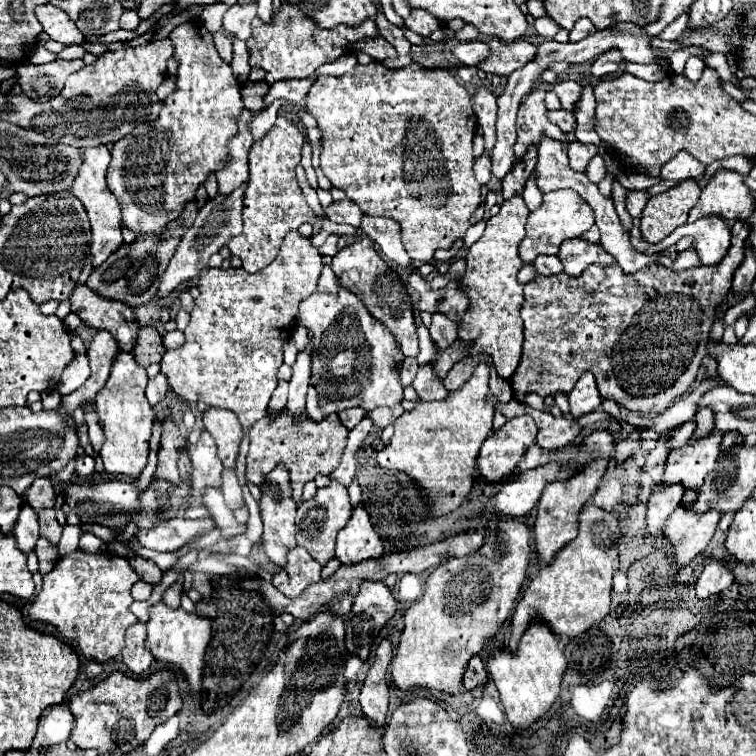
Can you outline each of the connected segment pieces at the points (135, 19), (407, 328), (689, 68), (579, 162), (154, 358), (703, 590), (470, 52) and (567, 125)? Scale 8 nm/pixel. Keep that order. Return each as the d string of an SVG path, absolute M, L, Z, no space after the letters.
M125 9L121 15L121 29L137 29L137 25L141 23L139 15L135 9Z
M361 239L349 247L343 247L337 251L331 263L333 271L339 275L341 285L349 287L355 295L359 295L369 309L369 313L385 323L391 333L395 335L397 343L401 345L401 351L405 357L417 357L419 347L417 347L417 333L415 333L415 321L413 321L413 309L411 309L411 299L407 289L399 283L399 277L395 271L389 269L389 265L381 259L381 255L375 251L371 239Z
M689 57L687 65L685 65L685 75L691 77L693 81L697 81L701 77L703 69L705 69L705 63L699 57Z
M577 139L569 143L569 161L571 161L571 167L575 171L585 171L589 159L595 157L595 155L597 155L597 147L595 145L581 143Z
M143 325L139 329L139 335L137 335L137 341L135 341L135 359L139 365L147 367L151 363L159 363L163 353L165 353L165 347L161 343L161 335L157 333L155 327L151 325Z
M711 557L705 563L705 569L701 573L701 577L695 583L697 589L697 597L707 599L711 595L719 595L723 593L731 583L733 583L733 571L725 565L725 561Z
M467 41L467 43L457 43L453 49L453 55L459 59L463 65L477 65L483 61L483 57L491 55L491 47L487 41Z
M559 109L559 111L547 111L549 119L565 133L573 131L573 125L575 125L575 117L571 111L565 111L565 109Z

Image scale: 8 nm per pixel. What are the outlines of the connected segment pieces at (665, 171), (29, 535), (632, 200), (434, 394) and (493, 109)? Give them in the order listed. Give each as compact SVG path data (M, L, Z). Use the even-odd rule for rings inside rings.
M679 151L665 165L661 165L659 177L663 181L681 181L687 177L699 179L703 175L703 171L705 171L705 167L699 161L695 161L693 155L689 155L687 151Z
M21 505L21 513L13 527L13 535L17 539L17 547L23 549L25 553L35 549L35 543L39 539L39 521L37 521L37 511L33 507Z
M629 191L627 193L627 211L631 213L631 217L639 217L645 203L647 203L647 195L643 191Z
M433 361L419 367L419 373L417 373L415 381L413 381L413 387L415 387L419 399L423 399L423 401L445 399L447 397L447 389L443 385L443 379L435 373Z
M477 87L471 95L473 109L479 125L483 127L485 149L491 151L495 145L495 119L497 119L497 97L487 87Z

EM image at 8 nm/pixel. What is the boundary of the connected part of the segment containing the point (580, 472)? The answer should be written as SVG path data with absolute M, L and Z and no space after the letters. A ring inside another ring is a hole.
M605 429L593 431L575 447L575 453L579 457L583 457L585 461L575 465L573 475L567 477L565 481L553 481L545 487L545 493L537 505L537 521L535 521L537 553L543 559L543 563L549 563L551 557L561 547L565 547L571 539L577 537L577 515L579 515L581 507L585 505L585 501L589 501L593 497L593 493L607 469L613 447L615 447L615 443L613 443L613 435L609 431L605 431Z

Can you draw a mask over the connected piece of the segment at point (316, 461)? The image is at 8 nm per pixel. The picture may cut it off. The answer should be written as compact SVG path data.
M281 409L275 415L265 415L245 435L249 437L247 481L261 485L265 481L263 475L267 475L275 467L275 463L285 463L291 471L293 499L301 503L303 485L311 481L317 473L329 475L341 463L349 429L341 425L341 419L335 413L325 417L325 421L309 421L307 413L301 417L293 417L287 409Z

